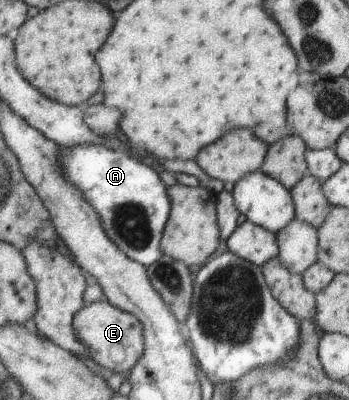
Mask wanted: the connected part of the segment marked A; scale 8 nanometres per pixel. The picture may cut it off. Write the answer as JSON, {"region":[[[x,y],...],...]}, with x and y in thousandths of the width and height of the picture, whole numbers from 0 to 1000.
{"region":[[[238,358],[223,368],[181,368],[172,385],[166,410],[183,418],[183,440],[206,463],[232,473],[244,495],[269,515],[318,600],[398,660],[424,665],[467,645],[458,610],[493,505],[456,420],[375,375],[321,373],[298,360]]]}

